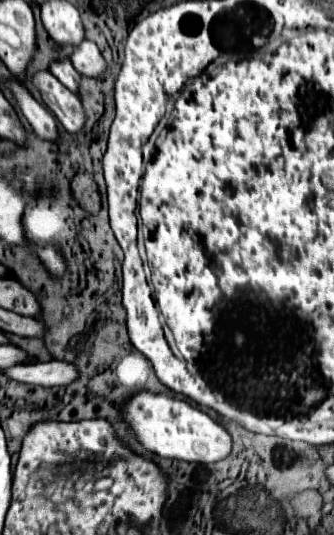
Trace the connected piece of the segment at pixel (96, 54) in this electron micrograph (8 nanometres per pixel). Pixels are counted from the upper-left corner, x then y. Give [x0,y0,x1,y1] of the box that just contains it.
[70,41,106,79]

